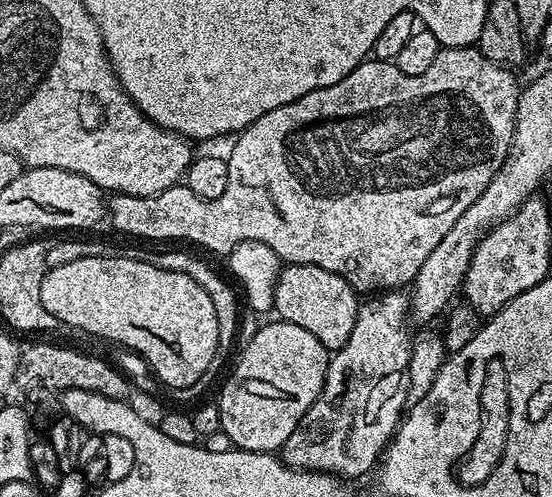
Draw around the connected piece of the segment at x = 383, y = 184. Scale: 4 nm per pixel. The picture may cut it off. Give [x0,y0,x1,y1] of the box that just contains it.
[108,47,516,295]

